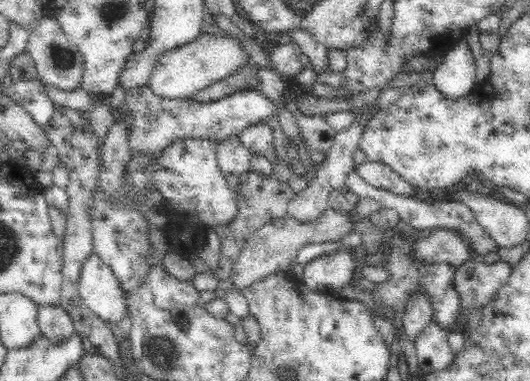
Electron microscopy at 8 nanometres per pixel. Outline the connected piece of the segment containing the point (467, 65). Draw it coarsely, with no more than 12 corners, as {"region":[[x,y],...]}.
{"region":[[467,33],[454,39],[432,80],[450,98],[470,94],[476,60]]}

